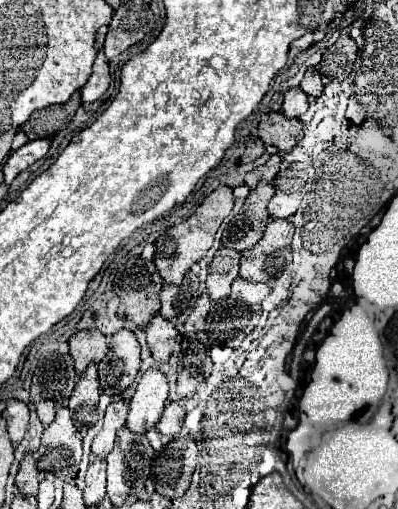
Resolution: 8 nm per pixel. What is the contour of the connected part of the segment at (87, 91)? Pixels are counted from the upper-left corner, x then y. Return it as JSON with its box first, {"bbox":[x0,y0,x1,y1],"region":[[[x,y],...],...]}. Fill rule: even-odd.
{"bbox":[81,50,109,102],"region":[[[103,50],[97,52],[97,58],[93,62],[93,72],[87,80],[87,84],[81,88],[81,100],[83,102],[95,102],[97,98],[101,98],[105,94],[105,90],[109,88],[109,64],[107,58],[103,54]]]}

